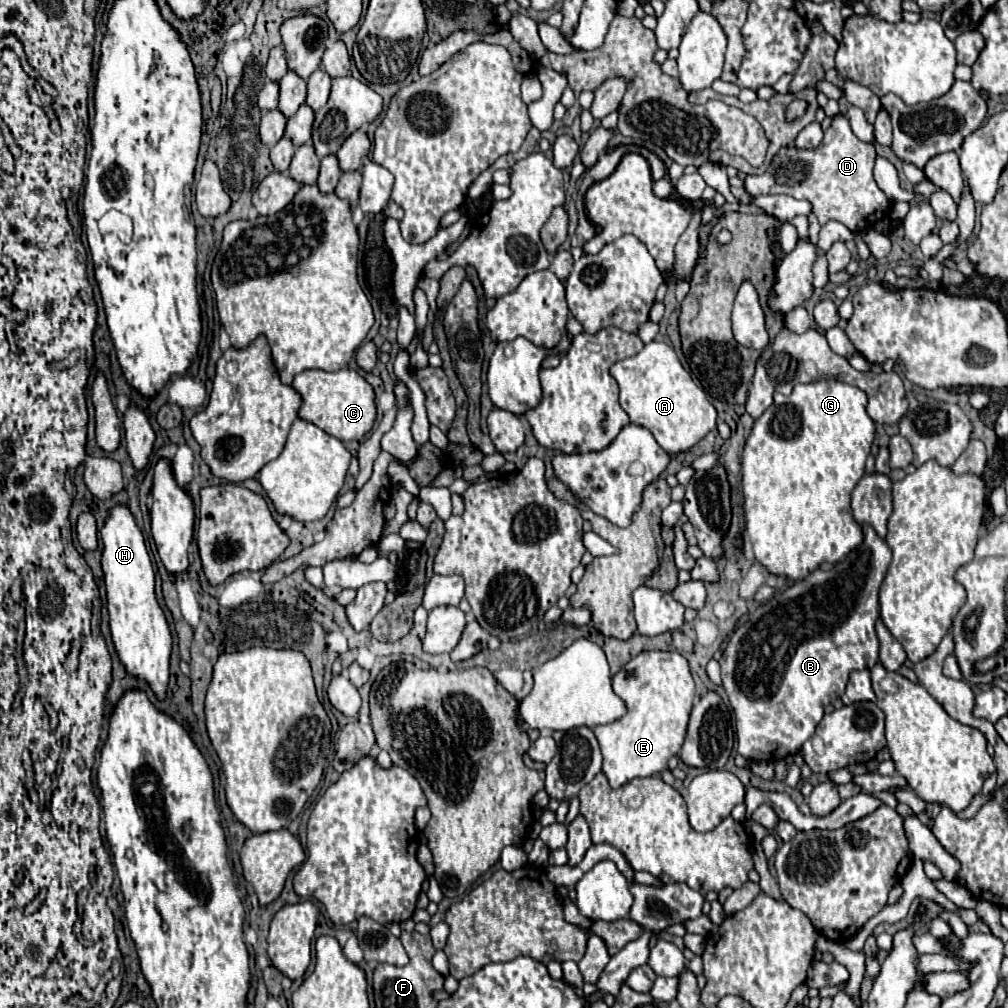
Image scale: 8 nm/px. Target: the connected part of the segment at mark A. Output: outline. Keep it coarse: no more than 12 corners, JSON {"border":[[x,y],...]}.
{"border":[[668,343],[616,361],[620,405],[666,453],[716,427]]}

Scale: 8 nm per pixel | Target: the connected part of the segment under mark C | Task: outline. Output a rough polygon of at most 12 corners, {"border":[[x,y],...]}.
{"border":[[354,369],[294,377],[300,417],[340,441],[376,421],[372,385]]}

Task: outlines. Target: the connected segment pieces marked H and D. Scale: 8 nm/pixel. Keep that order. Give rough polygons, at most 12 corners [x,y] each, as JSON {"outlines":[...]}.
{"outlines":[[[140,527],[100,531],[114,649],[164,701],[172,635]],[[832,119],[816,149],[780,149],[754,197],[808,199],[820,225],[866,233],[892,209],[874,147]]]}

